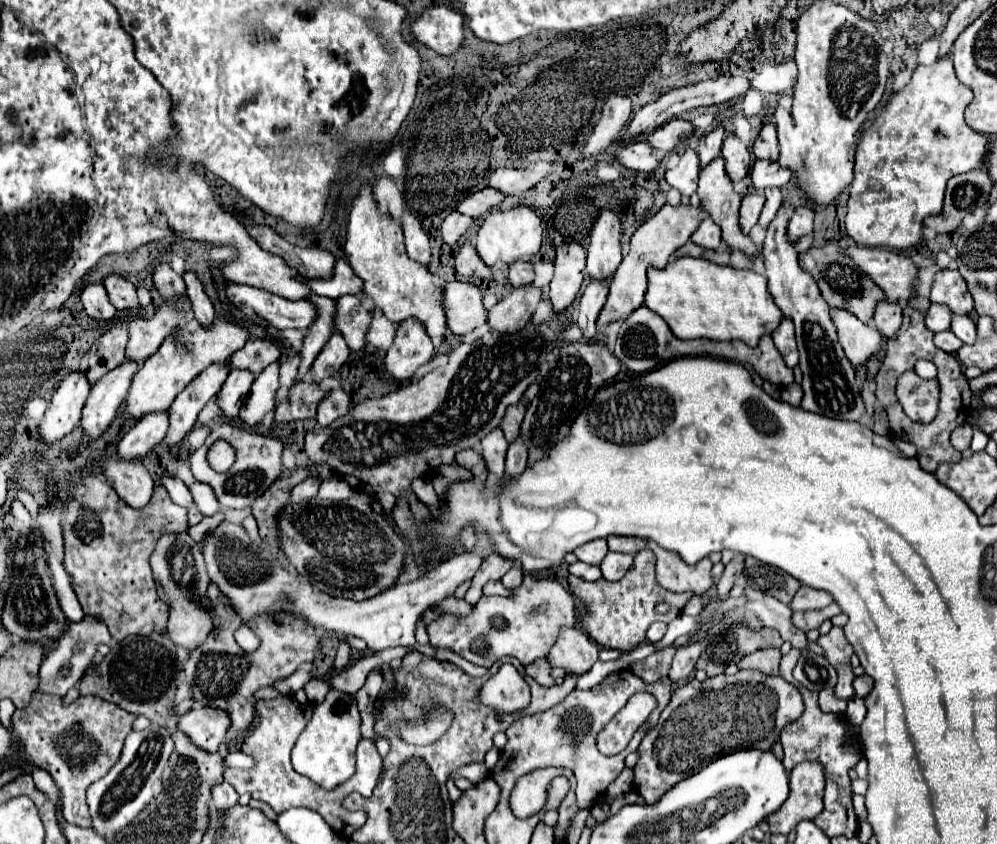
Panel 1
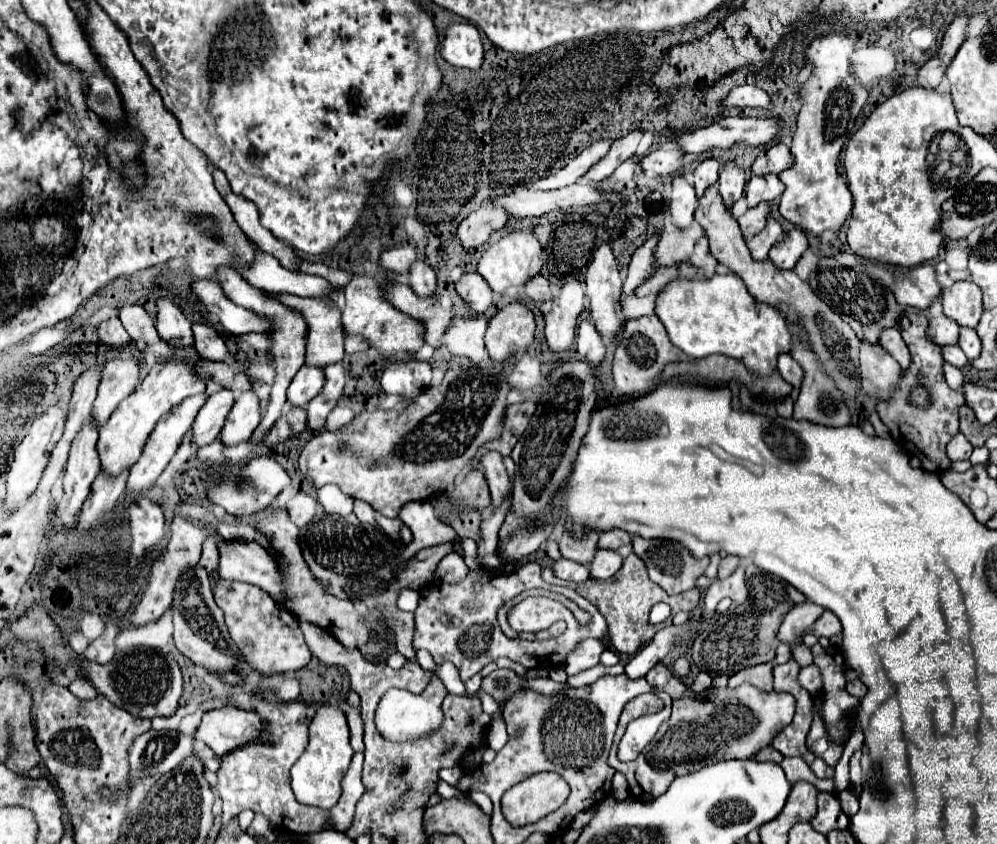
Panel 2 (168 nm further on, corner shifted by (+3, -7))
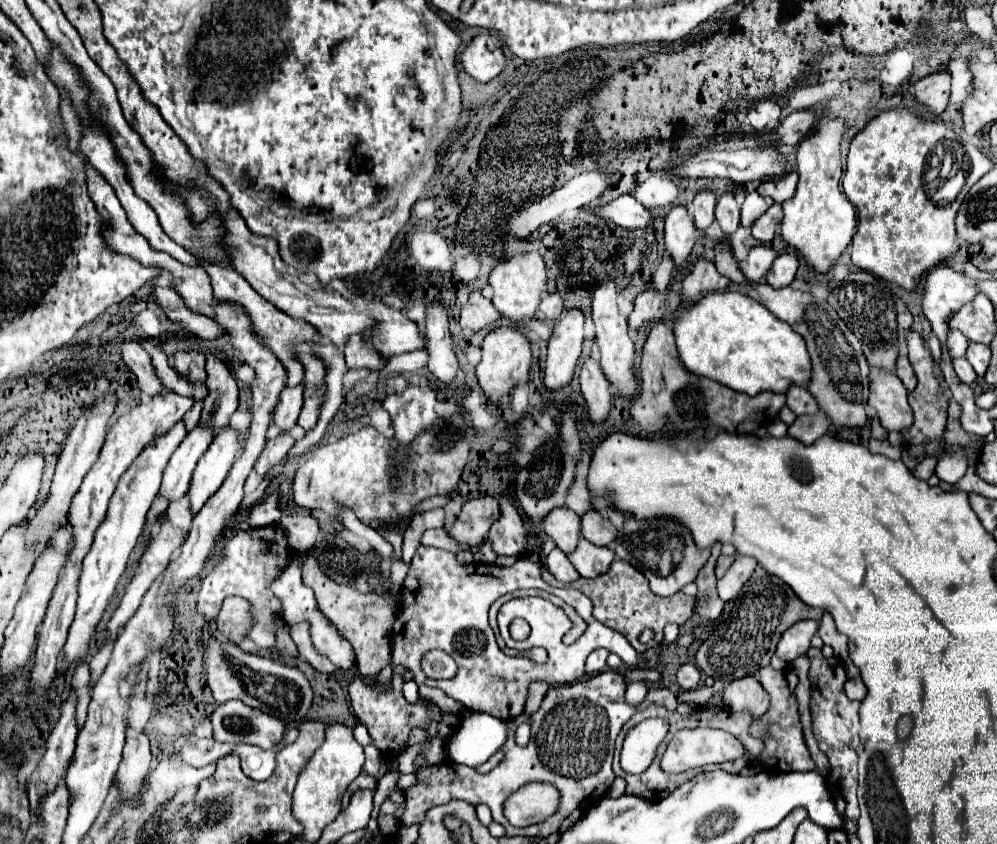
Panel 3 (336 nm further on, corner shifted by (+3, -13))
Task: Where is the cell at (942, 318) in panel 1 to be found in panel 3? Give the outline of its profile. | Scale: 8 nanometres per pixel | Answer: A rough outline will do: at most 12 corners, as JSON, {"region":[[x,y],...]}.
{"region":[[950,330],[946,344],[952,358],[968,350],[966,336]]}

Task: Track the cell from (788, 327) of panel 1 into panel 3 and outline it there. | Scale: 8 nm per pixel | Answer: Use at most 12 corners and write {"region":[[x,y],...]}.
{"region":[[802,386],[790,388],[788,408],[796,414],[816,414],[820,408]]}

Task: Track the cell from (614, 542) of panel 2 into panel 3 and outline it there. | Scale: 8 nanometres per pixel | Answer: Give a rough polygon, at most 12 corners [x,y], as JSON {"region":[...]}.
{"region":[[594,508],[582,514],[580,534],[596,546],[608,546],[618,534]]}

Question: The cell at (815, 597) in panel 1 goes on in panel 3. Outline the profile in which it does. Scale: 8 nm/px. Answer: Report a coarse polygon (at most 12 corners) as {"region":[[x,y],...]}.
{"region":[[800,620],[778,642],[776,656],[792,662],[804,656],[818,624]]}

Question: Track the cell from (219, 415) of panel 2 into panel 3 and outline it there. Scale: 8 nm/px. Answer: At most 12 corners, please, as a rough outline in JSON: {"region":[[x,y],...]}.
{"region":[[196,426],[176,448],[162,474],[158,498],[186,494],[200,456],[214,438]]}

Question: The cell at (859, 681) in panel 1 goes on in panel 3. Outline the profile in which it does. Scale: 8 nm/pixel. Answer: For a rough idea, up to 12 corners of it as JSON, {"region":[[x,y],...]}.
{"region":[[860,676],[850,678],[844,688],[850,700],[862,700],[866,686]]}

